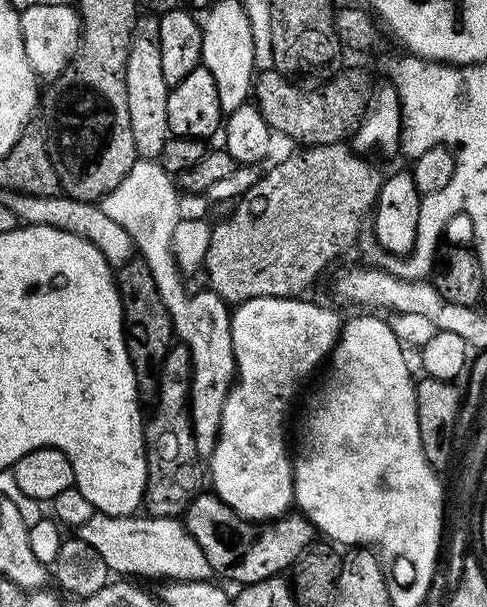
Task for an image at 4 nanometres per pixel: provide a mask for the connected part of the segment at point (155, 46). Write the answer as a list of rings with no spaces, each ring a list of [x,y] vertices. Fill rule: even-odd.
[[[142,17],[134,26],[134,36],[126,62],[126,92],[128,93],[128,121],[132,121],[132,141],[139,156],[157,160],[166,140],[171,138],[168,125],[168,93],[171,87],[164,81],[160,62],[160,29],[157,18]]]

